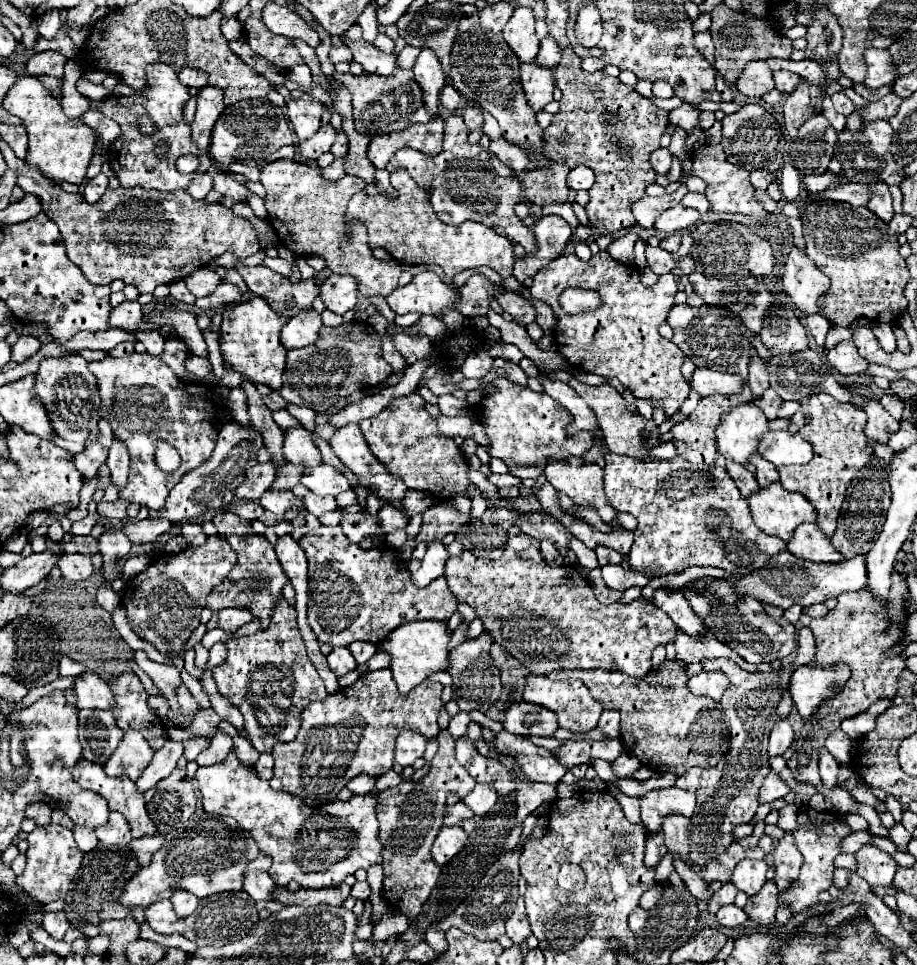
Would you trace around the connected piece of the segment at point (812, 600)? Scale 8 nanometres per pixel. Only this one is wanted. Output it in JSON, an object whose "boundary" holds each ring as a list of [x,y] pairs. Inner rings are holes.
{"boundary":[[[784,550],[782,554],[772,558],[758,572],[742,576],[742,580],[728,578],[728,582],[732,582],[736,586],[740,596],[748,594],[756,600],[764,600],[764,602],[768,602],[772,606],[780,606],[780,608],[790,608],[792,604],[800,604],[806,608],[810,604],[818,604],[818,602],[824,602],[828,598],[836,598],[838,594],[858,592],[860,588],[864,588],[868,584],[868,570],[866,570],[864,558],[866,556],[860,554],[860,556],[854,556],[854,558],[844,560],[844,562],[830,562],[830,564],[816,562],[814,564],[814,562],[796,558],[788,550]]]}

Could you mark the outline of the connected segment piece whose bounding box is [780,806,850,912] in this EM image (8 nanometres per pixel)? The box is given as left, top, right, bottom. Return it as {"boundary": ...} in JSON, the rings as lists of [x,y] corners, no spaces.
{"boundary":[[[802,806],[798,812],[798,830],[794,830],[792,834],[794,834],[794,842],[796,842],[798,850],[804,856],[804,864],[802,864],[798,880],[790,886],[790,890],[780,894],[780,900],[788,902],[794,912],[800,912],[800,910],[816,904],[818,894],[832,886],[832,872],[834,872],[832,862],[840,854],[840,840],[846,834],[850,834],[850,828],[844,824],[844,820],[838,814],[832,814],[830,810],[818,812],[810,806]]]}

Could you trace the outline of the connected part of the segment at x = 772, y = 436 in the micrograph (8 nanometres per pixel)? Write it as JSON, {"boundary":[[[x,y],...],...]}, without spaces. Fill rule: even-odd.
{"boundary":[[[778,430],[768,432],[760,438],[758,454],[778,468],[808,464],[812,460],[812,444],[806,438],[800,438],[800,434],[788,434],[788,430]]]}

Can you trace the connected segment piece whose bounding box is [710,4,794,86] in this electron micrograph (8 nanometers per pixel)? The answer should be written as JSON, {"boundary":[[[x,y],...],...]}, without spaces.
{"boundary":[[[726,4],[714,6],[712,14],[712,38],[716,44],[716,62],[714,68],[718,70],[718,74],[728,82],[728,84],[736,84],[736,78],[740,76],[740,70],[744,70],[744,66],[752,60],[768,60],[768,58],[790,58],[794,46],[792,40],[788,36],[778,34],[776,30],[772,30],[772,26],[764,20],[764,18],[746,18],[742,12],[734,12],[730,10]]]}

